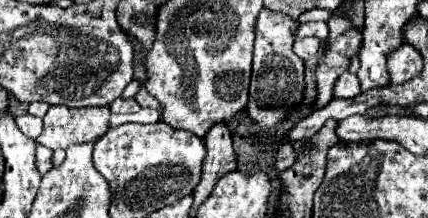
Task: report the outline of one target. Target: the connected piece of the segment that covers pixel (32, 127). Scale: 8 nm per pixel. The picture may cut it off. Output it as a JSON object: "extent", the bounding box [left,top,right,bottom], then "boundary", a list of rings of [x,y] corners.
{"extent":[16,115,42,139],"boundary":[[[20,115],[20,117],[16,117],[16,125],[30,139],[38,139],[38,135],[42,133],[42,119],[36,119],[32,115]]]}

